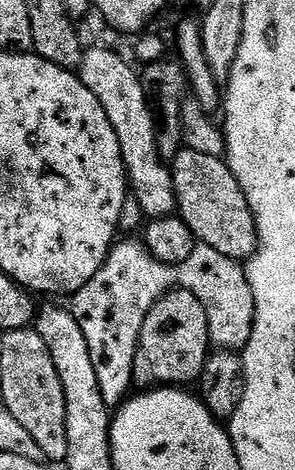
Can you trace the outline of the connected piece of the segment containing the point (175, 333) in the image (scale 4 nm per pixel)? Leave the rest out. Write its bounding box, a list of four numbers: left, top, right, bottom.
[132,291,210,388]

